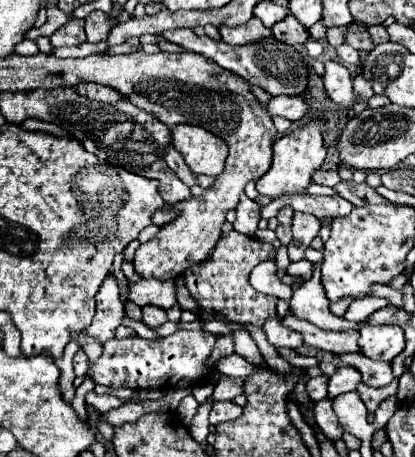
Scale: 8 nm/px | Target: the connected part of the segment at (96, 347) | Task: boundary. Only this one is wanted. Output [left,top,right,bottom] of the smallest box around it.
[71,332,103,366]

